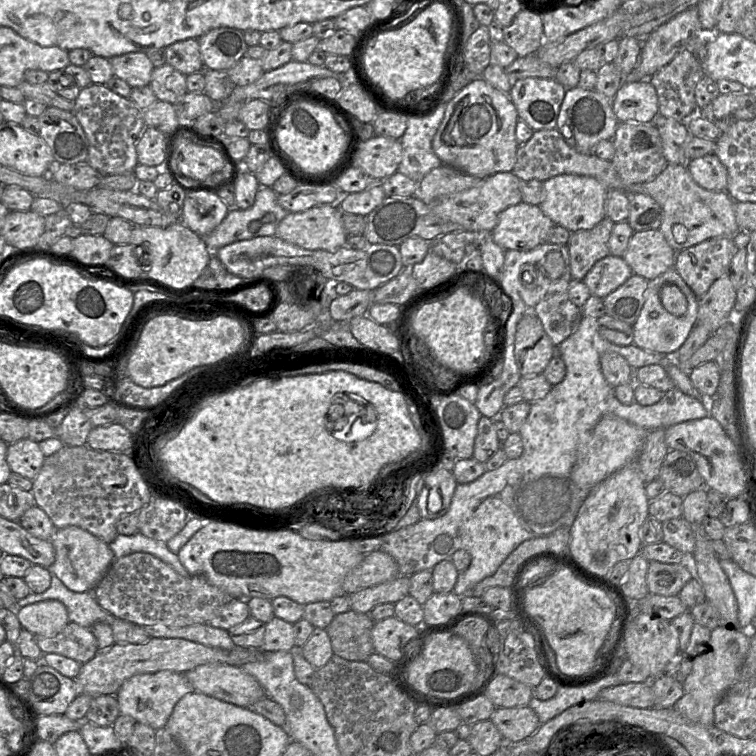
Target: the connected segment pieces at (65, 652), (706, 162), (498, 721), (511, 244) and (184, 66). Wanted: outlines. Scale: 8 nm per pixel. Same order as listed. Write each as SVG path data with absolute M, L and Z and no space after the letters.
M69 622L55 637L36 637L43 654L54 653L84 664L98 652L99 646L90 628Z
M715 154L694 158L686 163L693 180L702 188L711 191L725 191L727 169Z
M529 706L496 707L490 720L505 743L518 743L532 736L540 727L536 712Z
M520 202L499 214L491 239L503 250L529 251L546 242L554 225L538 205Z
M198 39L177 41L166 47L164 51L166 63L184 75L204 70Z

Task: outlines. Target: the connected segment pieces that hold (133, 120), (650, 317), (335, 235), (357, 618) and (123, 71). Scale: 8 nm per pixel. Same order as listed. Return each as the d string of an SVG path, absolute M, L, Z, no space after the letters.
M92 83L80 90L73 113L89 142L87 163L103 176L133 173L138 165L137 143L146 128L143 110L104 84Z
M674 267L648 280L645 302L632 325L633 344L648 351L674 356L697 323L699 298Z
M322 204L300 212L288 212L278 224L274 236L310 250L336 251L346 245L348 236L342 224L343 212L337 205Z
M349 610L334 616L330 624L325 628L330 641L333 654L351 661L366 661L374 652L371 630L374 620L369 613Z
M130 52L109 61L114 76L125 81L131 88L149 85L154 66L145 52Z

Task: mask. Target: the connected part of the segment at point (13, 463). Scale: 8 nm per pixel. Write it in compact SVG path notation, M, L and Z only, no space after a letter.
M22 438L8 444L6 460L11 472L29 480L34 480L38 475L45 458L38 442L29 438Z

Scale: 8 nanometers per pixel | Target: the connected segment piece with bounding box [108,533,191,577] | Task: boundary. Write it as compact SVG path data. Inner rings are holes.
M137 533L131 536L118 534L114 541L108 545L115 559L136 552L145 552L159 558L183 577L191 576L180 562L178 555L169 550L166 542L157 541Z

